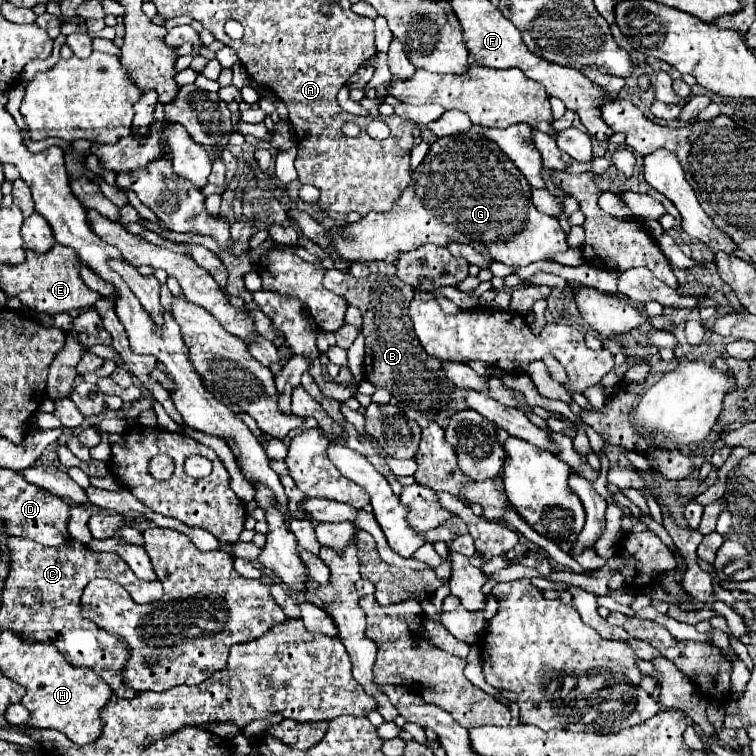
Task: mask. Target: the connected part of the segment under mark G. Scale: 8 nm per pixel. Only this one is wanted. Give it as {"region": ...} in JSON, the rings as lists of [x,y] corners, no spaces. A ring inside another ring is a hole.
{"region":[[[474,125],[466,133],[440,137],[430,145],[430,151],[424,157],[422,165],[412,171],[410,185],[400,193],[390,211],[370,213],[358,223],[344,227],[342,233],[332,229],[328,235],[332,237],[336,253],[350,261],[388,259],[392,255],[418,249],[426,243],[446,247],[450,241],[456,241],[474,247],[478,253],[492,255],[494,261],[500,261],[504,265],[524,267],[540,259],[550,259],[552,255],[564,253],[568,249],[566,233],[562,231],[558,219],[538,213],[538,209],[532,205],[530,195],[532,189],[524,175],[520,175],[520,169],[490,139],[484,139],[482,127]]]}

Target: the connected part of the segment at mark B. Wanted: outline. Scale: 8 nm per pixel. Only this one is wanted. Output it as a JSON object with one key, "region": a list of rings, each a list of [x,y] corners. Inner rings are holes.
{"region":[[[328,269],[324,275],[324,287],[338,293],[346,299],[348,305],[356,305],[362,311],[364,323],[362,333],[366,339],[364,355],[364,379],[370,381],[376,389],[386,389],[392,393],[392,399],[404,411],[420,413],[440,413],[450,407],[452,391],[456,389],[452,381],[444,375],[444,361],[430,357],[416,339],[412,331],[412,321],[408,315],[408,305],[414,299],[414,289],[400,281],[396,275],[370,273],[368,277],[356,279],[350,273],[338,269]]]}

